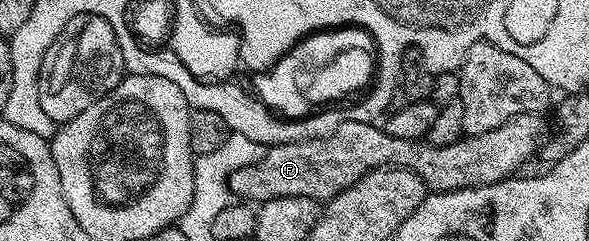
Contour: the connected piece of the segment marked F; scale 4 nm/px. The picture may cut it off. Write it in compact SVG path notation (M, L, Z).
M540 113L517 114L507 119L499 128L491 128L491 132L463 136L455 144L430 146L425 140L399 140L399 136L391 136L380 125L373 122L344 122L339 124L330 134L321 138L305 138L302 142L278 142L270 145L255 164L247 168L239 168L229 178L229 193L241 200L253 204L270 202L276 198L287 196L303 196L328 200L339 192L351 188L362 176L372 170L382 170L385 166L398 166L404 170L415 172L425 182L430 191L446 194L452 190L475 188L502 182L504 178L514 177L524 162L538 157L539 151L547 137L545 122Z

